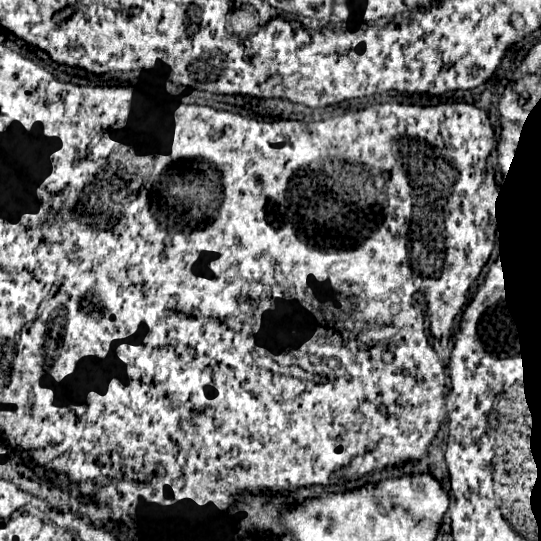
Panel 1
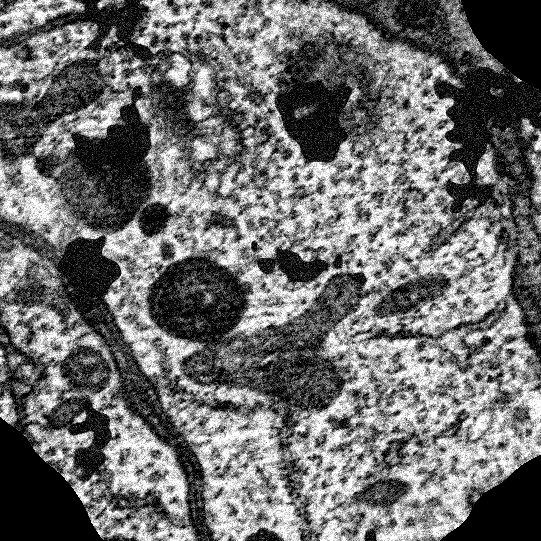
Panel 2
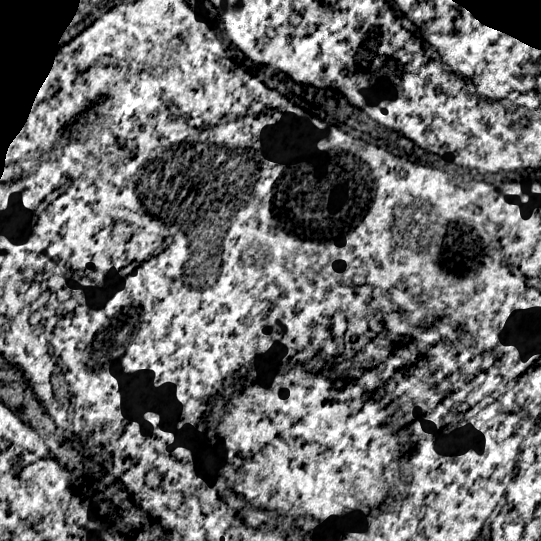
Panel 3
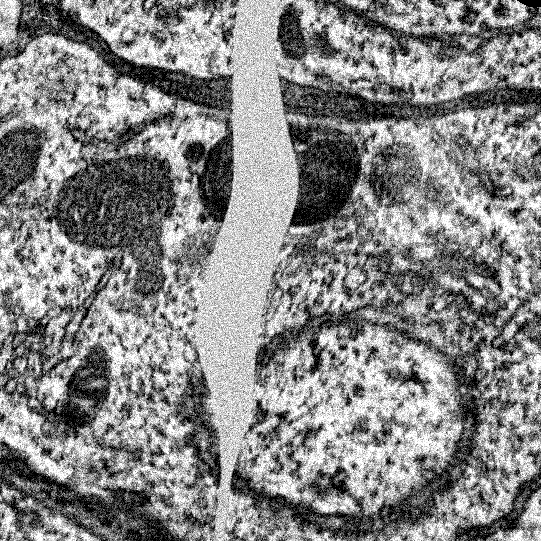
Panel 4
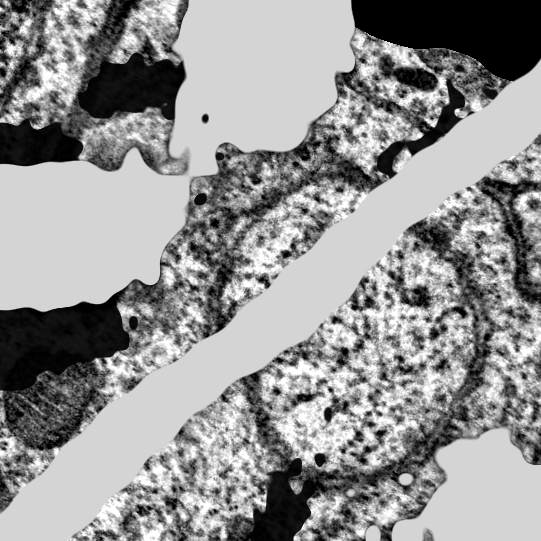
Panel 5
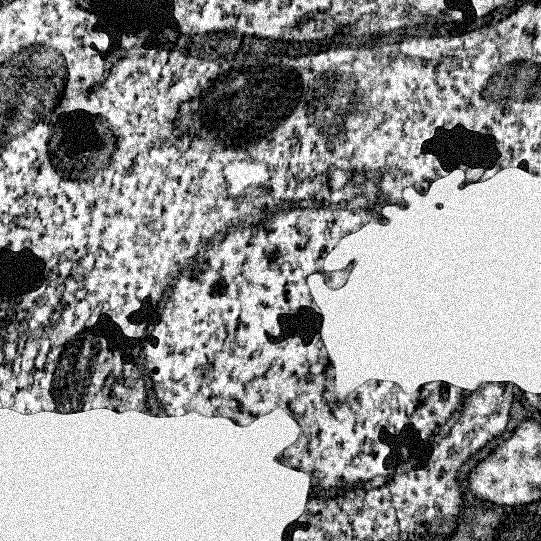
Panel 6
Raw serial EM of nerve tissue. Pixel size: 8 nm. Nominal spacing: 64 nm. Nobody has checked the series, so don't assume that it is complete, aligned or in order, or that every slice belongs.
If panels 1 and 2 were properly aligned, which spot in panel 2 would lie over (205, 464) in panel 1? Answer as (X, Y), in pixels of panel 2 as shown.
(385, 107)

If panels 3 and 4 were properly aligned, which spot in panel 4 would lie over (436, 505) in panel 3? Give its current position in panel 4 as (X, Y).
(495, 434)

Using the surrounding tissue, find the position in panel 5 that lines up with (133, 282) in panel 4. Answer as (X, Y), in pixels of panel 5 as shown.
(174, 449)

